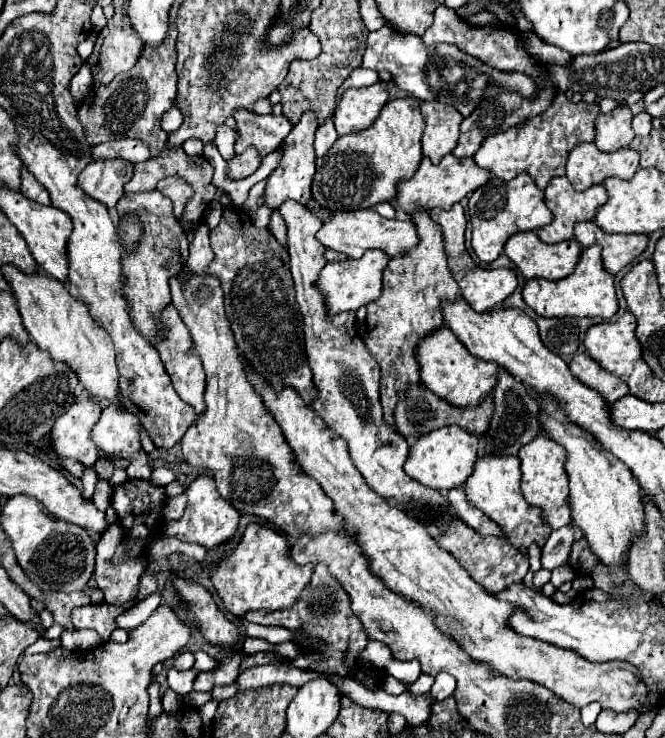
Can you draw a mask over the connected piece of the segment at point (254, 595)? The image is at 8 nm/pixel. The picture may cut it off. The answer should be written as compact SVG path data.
M249 524L239 546L225 556L219 556L219 564L211 568L211 582L219 592L225 608L241 616L247 610L283 610L295 604L295 598L303 592L303 586L311 580L313 564L299 566L289 556L289 544L279 534L267 526Z

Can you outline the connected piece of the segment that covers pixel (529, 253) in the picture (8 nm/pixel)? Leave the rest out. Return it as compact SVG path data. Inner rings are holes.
M517 232L513 234L507 244L505 244L505 254L511 260L513 268L517 272L521 272L527 280L529 278L545 278L545 280L561 280L567 274L573 272L579 254L581 254L581 246L575 240L567 240L567 242L557 242L557 244L545 244L539 240L539 236L535 232Z

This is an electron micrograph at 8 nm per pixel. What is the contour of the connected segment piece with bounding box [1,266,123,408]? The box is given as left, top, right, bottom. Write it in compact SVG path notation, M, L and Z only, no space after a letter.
M3 266L3 276L11 284L19 314L25 330L31 334L39 350L47 350L51 360L65 362L71 366L79 378L79 384L99 400L123 408L119 402L119 372L115 364L115 350L107 334L91 320L87 306L67 292L67 286L45 274L27 276L15 266Z

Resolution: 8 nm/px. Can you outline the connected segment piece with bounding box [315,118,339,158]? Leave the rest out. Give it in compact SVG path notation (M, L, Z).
M329 118L323 126L319 126L319 130L317 130L317 134L315 134L315 156L319 158L319 156L327 154L327 150L335 144L337 138L339 138L339 136L337 136L337 132L335 132L333 120Z

